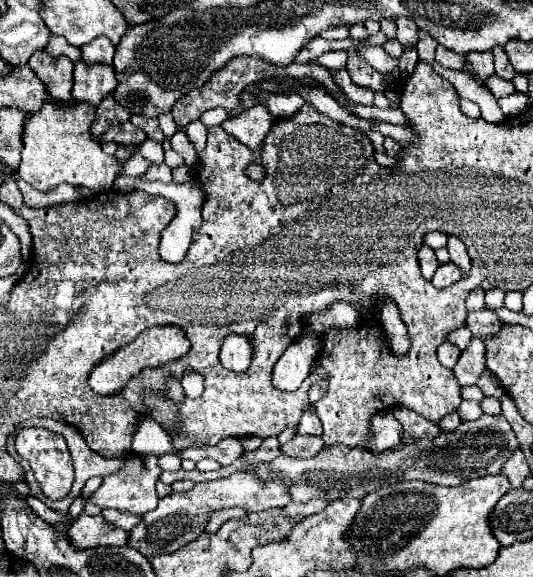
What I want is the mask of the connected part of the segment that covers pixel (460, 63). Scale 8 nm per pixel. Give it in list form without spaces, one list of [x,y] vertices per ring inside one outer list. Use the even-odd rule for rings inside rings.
[[[436,47],[436,61],[448,69],[454,69],[454,71],[462,71],[464,69],[464,57],[462,55],[456,55],[452,51],[448,51],[446,47]]]

